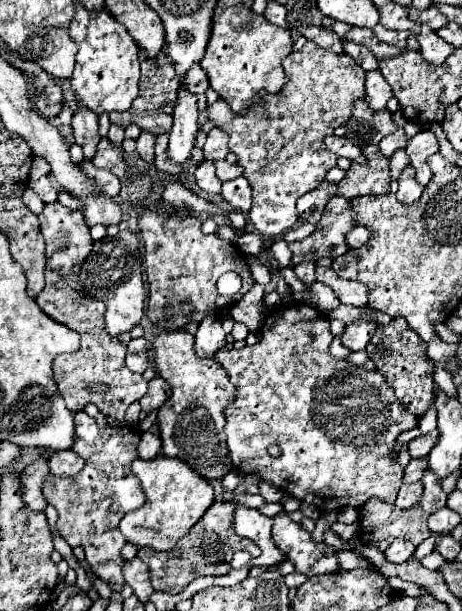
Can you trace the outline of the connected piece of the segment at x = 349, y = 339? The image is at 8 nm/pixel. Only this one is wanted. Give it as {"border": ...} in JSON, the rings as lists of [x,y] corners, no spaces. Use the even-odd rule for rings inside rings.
{"border":[[[364,320],[352,322],[352,324],[346,326],[346,330],[340,336],[340,340],[350,350],[364,350],[368,340],[370,340],[370,336],[374,334],[374,328],[376,328],[374,322],[364,322]]]}

